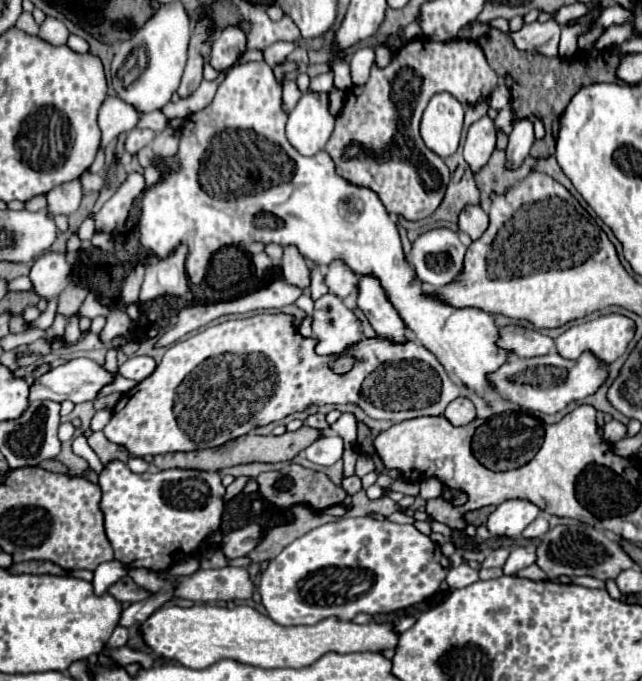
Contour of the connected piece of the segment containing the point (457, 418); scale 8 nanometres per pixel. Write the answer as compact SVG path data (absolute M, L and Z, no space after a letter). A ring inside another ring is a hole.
M460 395L460 397L456 397L456 399L446 407L444 417L446 417L452 425L466 425L466 423L470 423L470 421L476 417L474 403L472 403L468 397Z

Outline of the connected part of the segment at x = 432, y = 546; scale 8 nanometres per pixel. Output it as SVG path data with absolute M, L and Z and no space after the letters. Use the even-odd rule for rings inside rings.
M346 517L320 525L284 547L262 573L258 591L262 595L262 605L266 607L268 617L280 625L314 625L328 617L350 621L358 613L392 613L428 599L440 589L440 583L446 579L448 569L450 559L444 557L440 547L428 535L420 533L414 525L398 525L388 519L378 521L372 517ZM316 573L324 575L318 581L312 581L310 577L314 577ZM302 581L312 583L306 593L300 587Z

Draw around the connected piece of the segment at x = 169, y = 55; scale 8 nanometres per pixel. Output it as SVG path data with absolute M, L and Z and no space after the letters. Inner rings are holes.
M182 3L162 5L156 15L128 41L120 43L112 61L112 87L116 95L140 113L162 109L180 85L190 43L190 17Z

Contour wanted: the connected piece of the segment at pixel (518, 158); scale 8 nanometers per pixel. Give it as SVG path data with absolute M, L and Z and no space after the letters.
M522 119L516 123L508 137L508 147L506 147L506 169L518 169L522 161L526 159L530 147L534 143L534 129L528 119Z

